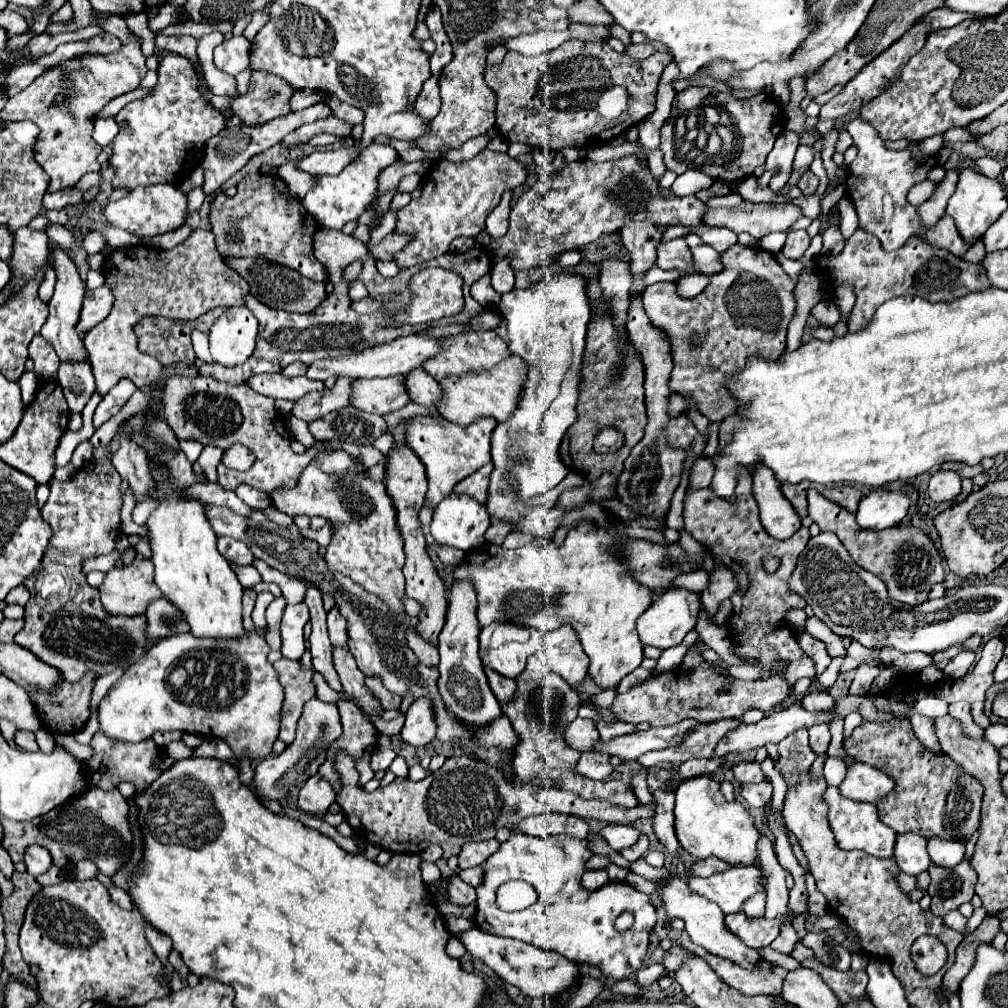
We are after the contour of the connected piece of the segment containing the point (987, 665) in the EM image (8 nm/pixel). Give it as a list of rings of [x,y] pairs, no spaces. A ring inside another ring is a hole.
[[[992,638],[990,642],[984,644],[982,656],[978,664],[968,672],[964,678],[958,680],[944,680],[938,684],[938,696],[942,696],[946,702],[956,702],[956,700],[968,700],[972,706],[972,716],[974,722],[980,728],[986,728],[990,724],[988,716],[984,714],[984,694],[986,690],[994,684],[994,668],[1000,662],[1004,650],[1002,638]]]

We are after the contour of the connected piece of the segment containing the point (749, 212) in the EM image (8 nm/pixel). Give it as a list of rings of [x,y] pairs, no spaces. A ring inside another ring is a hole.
[[[740,202],[734,208],[710,208],[704,214],[706,226],[722,226],[736,234],[748,232],[756,240],[770,232],[784,232],[800,218],[800,208],[790,202],[750,204]]]

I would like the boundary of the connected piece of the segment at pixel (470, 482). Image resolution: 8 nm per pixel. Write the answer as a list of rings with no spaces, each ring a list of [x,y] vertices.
[[[492,462],[484,464],[478,472],[470,474],[468,478],[464,478],[462,482],[458,482],[454,486],[456,494],[468,494],[474,500],[478,500],[480,504],[486,502],[488,498],[488,484],[490,484],[490,474],[492,474]]]

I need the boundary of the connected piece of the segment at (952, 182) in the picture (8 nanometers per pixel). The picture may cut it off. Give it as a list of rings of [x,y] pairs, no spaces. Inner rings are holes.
[[[948,170],[948,176],[944,182],[938,184],[936,192],[932,194],[930,200],[926,200],[918,210],[922,216],[924,226],[932,226],[940,220],[940,216],[946,210],[946,202],[952,196],[952,190],[956,190],[956,182],[958,182],[958,172],[956,170]]]

